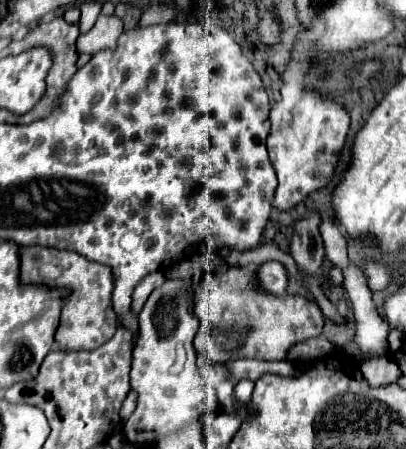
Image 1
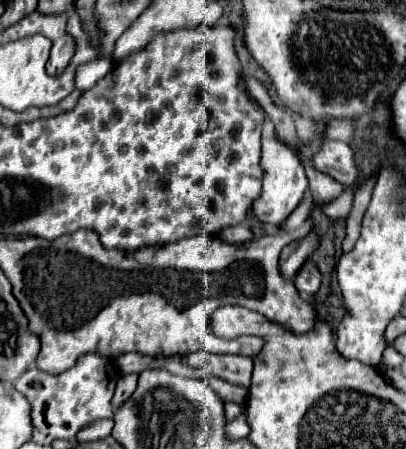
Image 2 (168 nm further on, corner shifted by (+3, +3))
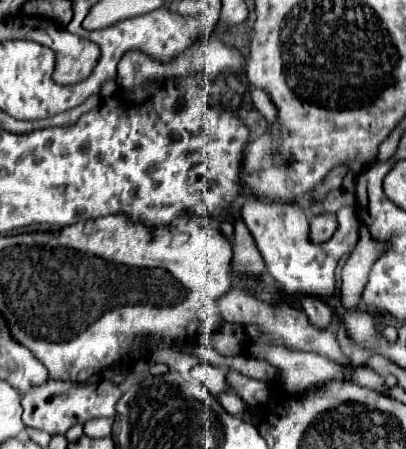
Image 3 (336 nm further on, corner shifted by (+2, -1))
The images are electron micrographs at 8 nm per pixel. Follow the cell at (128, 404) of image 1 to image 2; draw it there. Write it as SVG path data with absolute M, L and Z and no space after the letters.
M136 373L120 377L118 387L116 387L116 393L114 393L114 397L112 397L112 407L114 407L114 409L118 409L118 407L128 399L128 395L132 395L132 393L136 391L136 381L138 381L138 375L136 375Z

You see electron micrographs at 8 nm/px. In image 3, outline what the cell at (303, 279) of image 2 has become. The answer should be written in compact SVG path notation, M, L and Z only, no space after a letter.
M301 297L301 309L305 311L305 315L309 317L313 327L327 329L333 321L331 307L325 301L317 299L317 297Z

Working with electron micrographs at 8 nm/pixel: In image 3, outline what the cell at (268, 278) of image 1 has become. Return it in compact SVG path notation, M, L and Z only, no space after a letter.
M333 213L311 217L311 239L315 243L327 241L335 231L337 231L337 217Z

